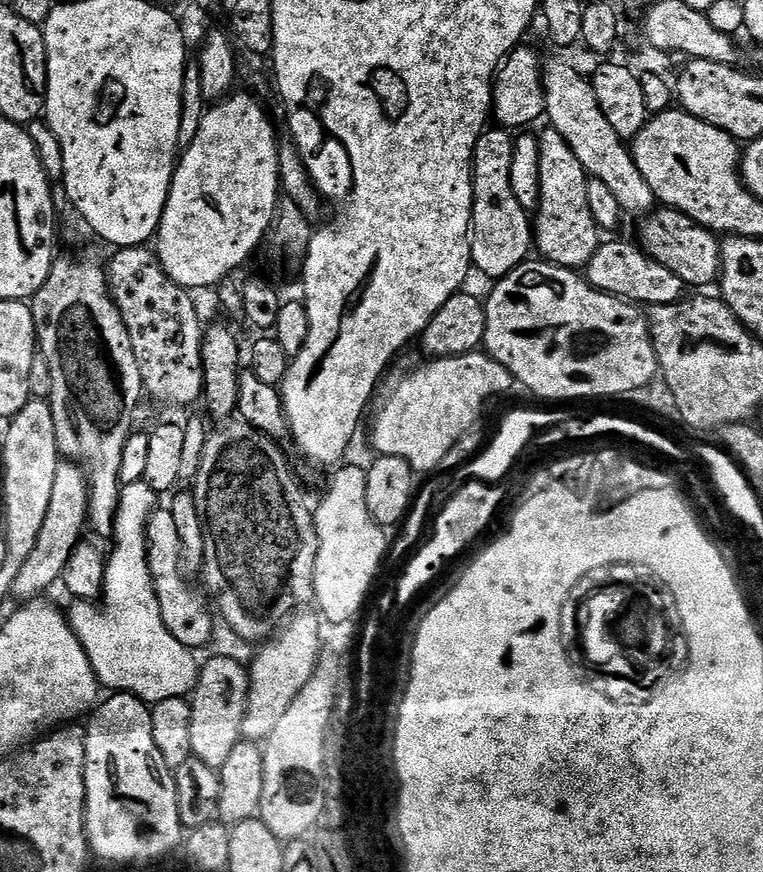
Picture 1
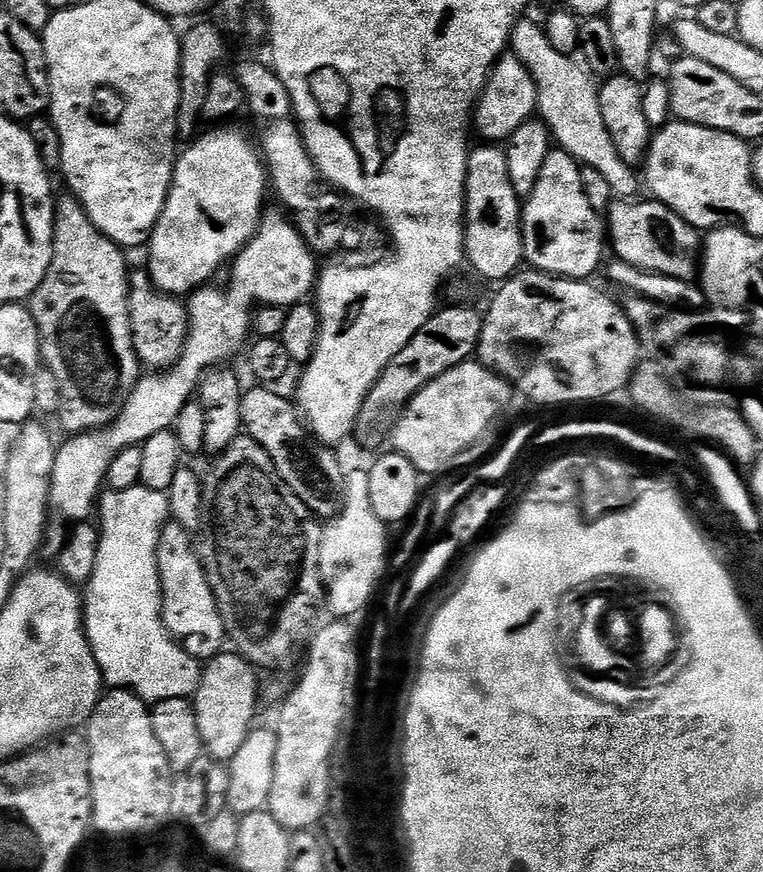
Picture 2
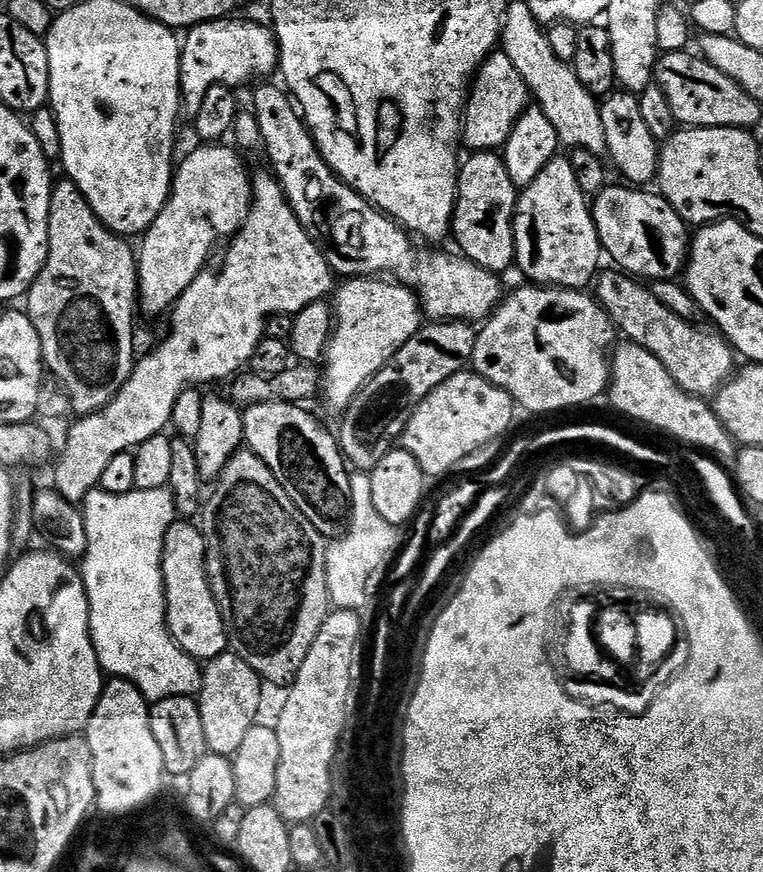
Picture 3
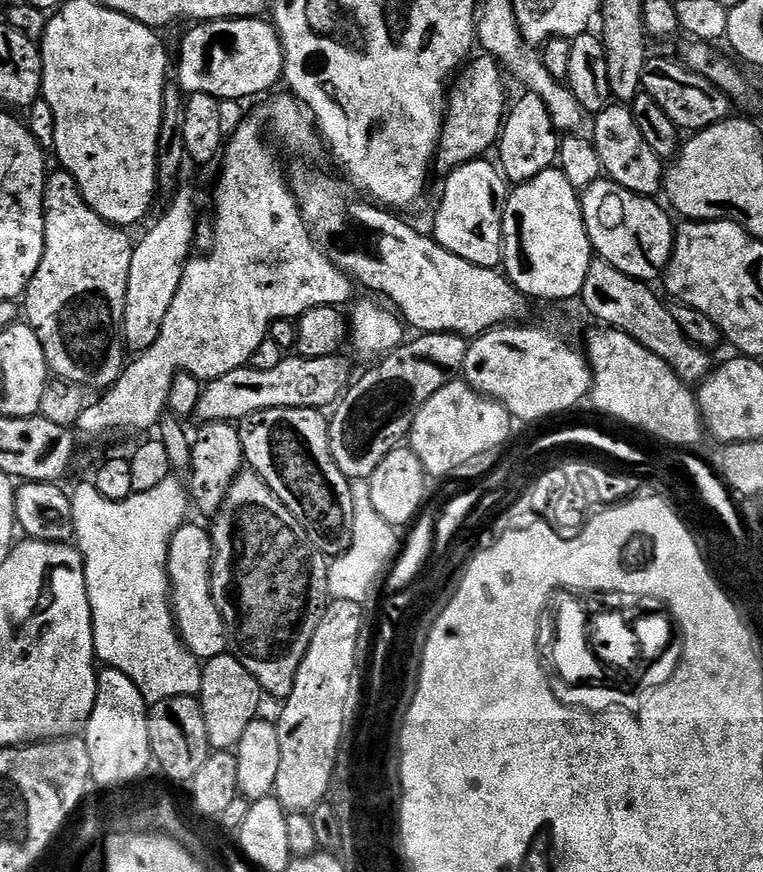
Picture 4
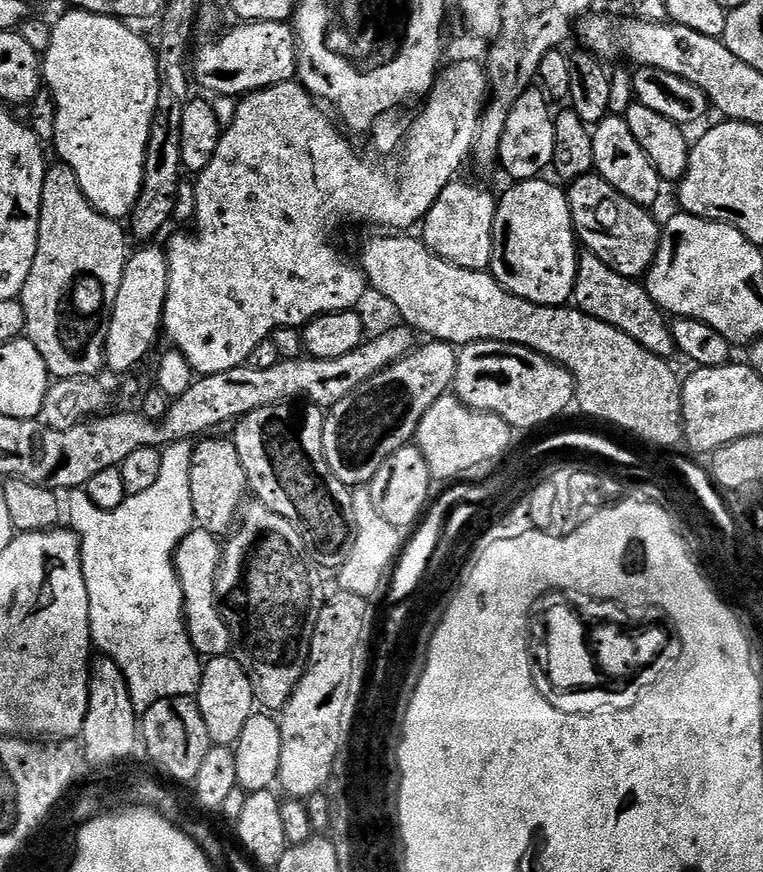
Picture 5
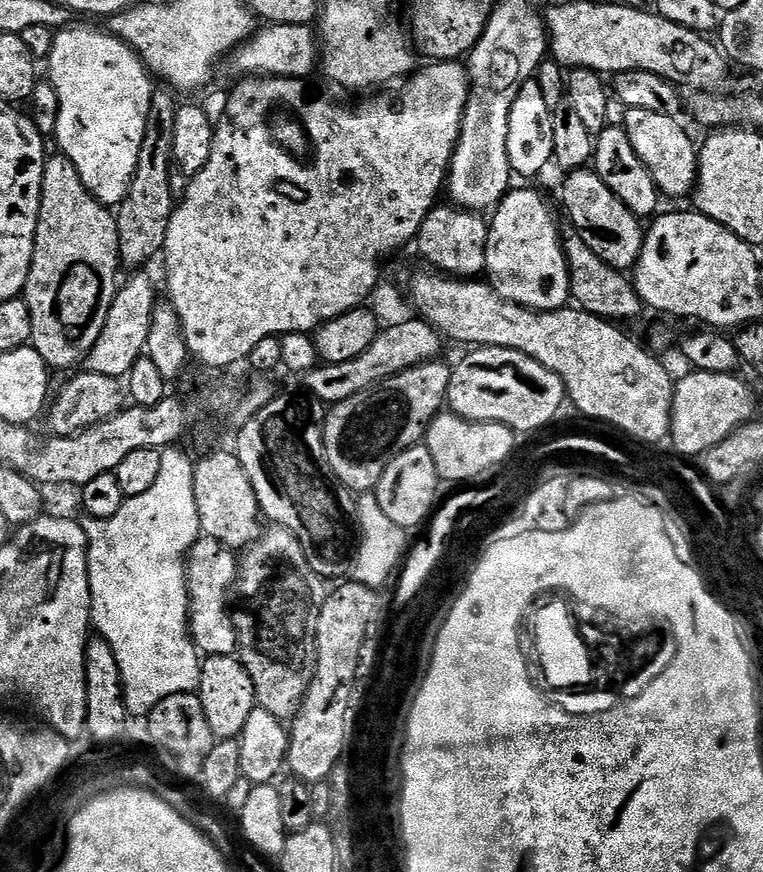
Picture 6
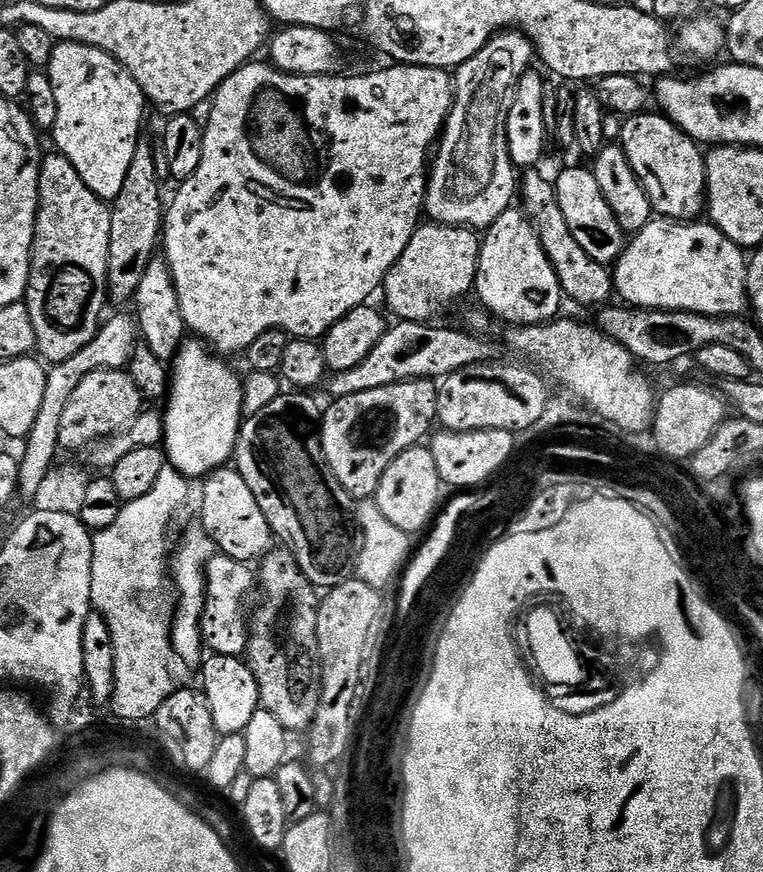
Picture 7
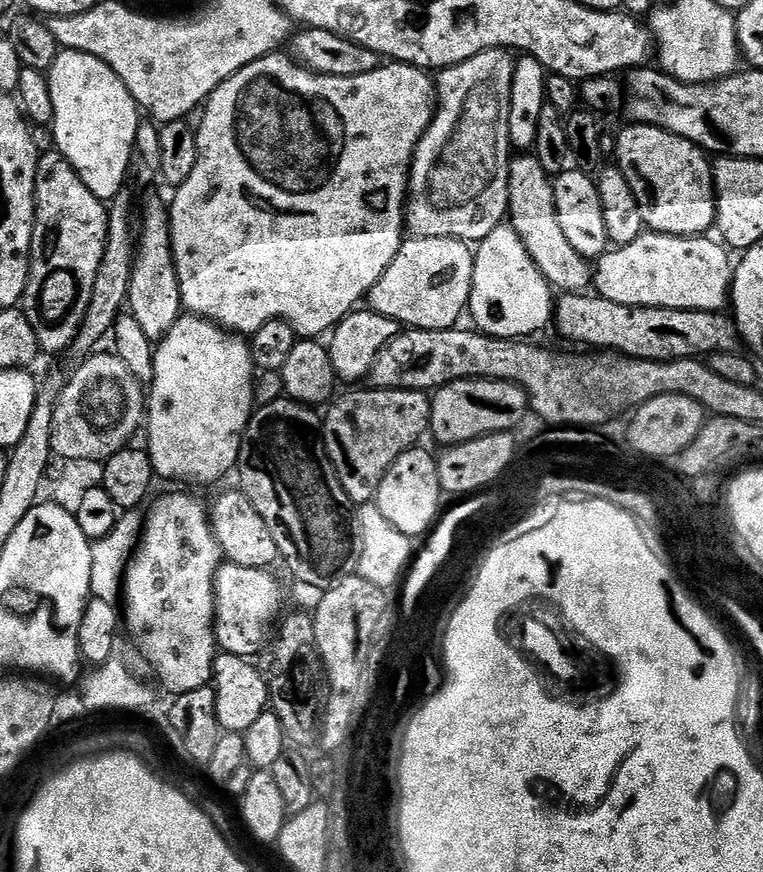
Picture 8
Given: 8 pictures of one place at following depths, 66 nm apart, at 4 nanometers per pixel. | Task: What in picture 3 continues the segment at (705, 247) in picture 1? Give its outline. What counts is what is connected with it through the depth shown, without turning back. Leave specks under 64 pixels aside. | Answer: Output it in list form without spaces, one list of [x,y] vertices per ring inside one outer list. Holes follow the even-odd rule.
[[[605,186],[590,204],[600,246],[607,259],[609,256],[619,271],[644,282],[676,280],[686,268],[689,225],[684,223],[665,196],[636,186],[620,187],[624,188]]]

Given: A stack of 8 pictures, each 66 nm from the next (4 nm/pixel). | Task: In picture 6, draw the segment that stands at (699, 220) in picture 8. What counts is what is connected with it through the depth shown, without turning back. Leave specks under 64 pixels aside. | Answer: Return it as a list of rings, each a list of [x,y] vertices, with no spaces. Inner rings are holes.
[[[627,109],[624,133],[634,148],[634,154],[642,162],[642,166],[650,172],[650,178],[656,183],[656,189],[665,197],[684,196],[693,191],[696,186],[696,162],[698,148],[690,137],[684,133],[684,128],[679,124],[676,116],[654,114],[654,110]]]

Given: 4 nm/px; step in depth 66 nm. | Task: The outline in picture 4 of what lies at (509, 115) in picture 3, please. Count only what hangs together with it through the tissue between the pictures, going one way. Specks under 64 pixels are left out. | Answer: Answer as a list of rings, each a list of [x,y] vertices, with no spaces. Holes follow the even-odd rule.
[[[490,55],[478,56],[455,77],[446,96],[444,132],[440,135],[440,146],[434,157],[435,167],[439,171],[441,168],[441,173],[444,174],[460,164],[483,157],[491,148],[493,151],[497,147],[500,129],[504,127],[506,113],[510,107],[508,92],[504,89],[506,76],[501,65]]]

